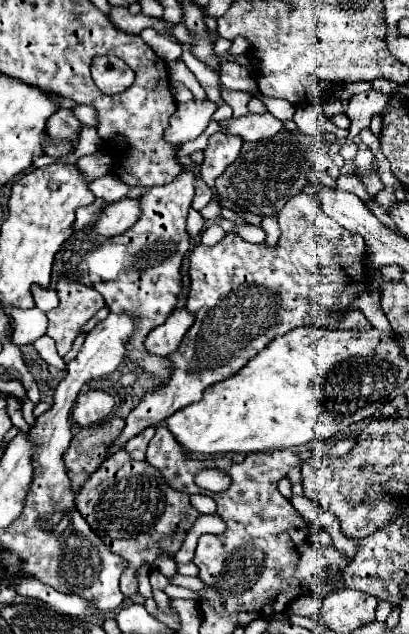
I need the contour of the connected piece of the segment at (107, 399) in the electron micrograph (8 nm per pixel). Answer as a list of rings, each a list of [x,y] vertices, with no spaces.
[[[88,390],[82,392],[72,408],[72,418],[78,426],[92,426],[102,422],[106,416],[112,414],[116,400],[112,394],[104,390]]]

